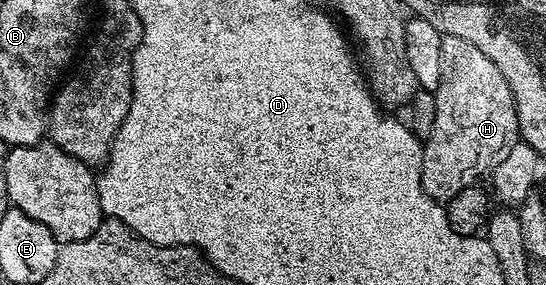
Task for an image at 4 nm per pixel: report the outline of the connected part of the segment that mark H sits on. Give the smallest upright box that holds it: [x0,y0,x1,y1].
[421,35,520,204]

